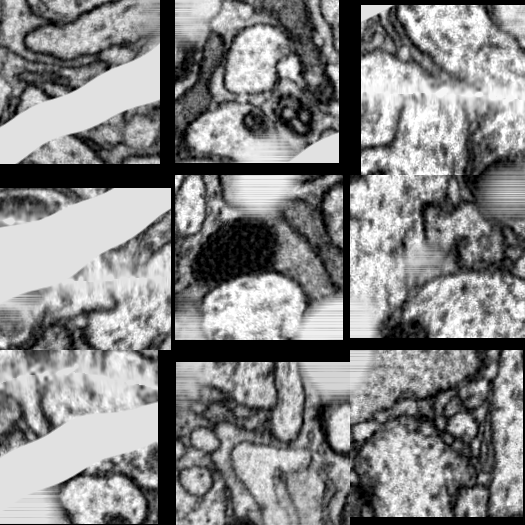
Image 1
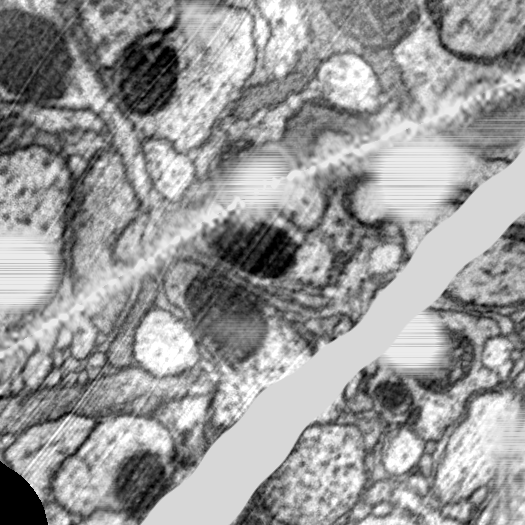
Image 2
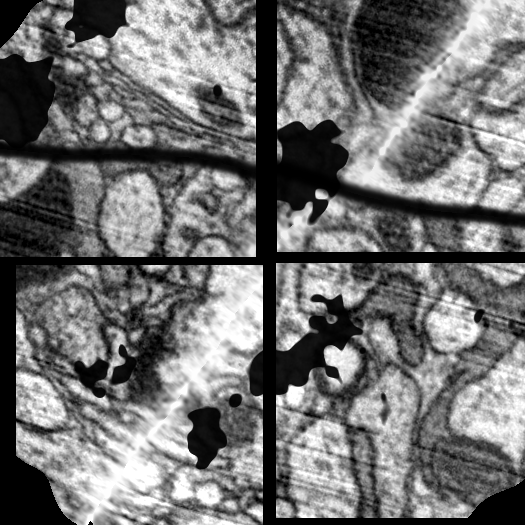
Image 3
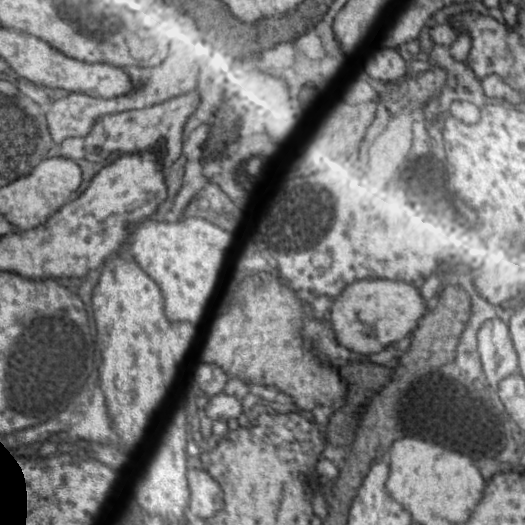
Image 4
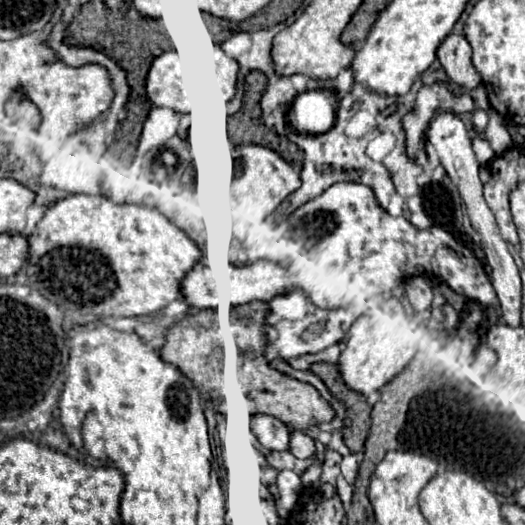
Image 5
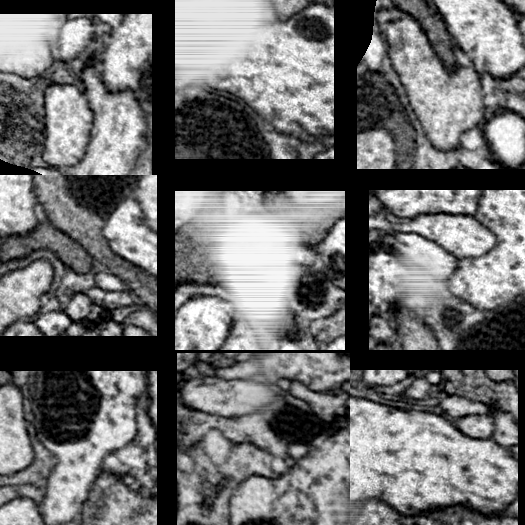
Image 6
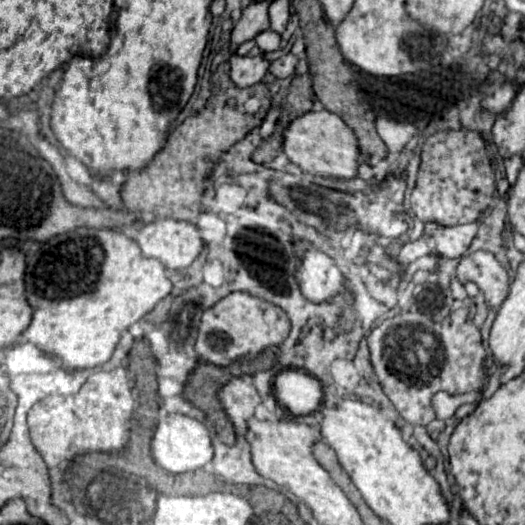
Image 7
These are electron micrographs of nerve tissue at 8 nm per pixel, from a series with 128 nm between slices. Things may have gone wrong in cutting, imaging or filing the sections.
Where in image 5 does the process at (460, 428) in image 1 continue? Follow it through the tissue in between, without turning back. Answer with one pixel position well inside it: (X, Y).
(302, 446)

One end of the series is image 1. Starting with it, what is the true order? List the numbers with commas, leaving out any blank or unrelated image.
1, 4, 6, 5, 3, 7, 2

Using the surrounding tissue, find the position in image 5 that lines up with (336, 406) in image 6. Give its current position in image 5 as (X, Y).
(480, 231)

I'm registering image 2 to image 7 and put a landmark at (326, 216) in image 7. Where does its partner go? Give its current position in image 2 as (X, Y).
(241, 317)

